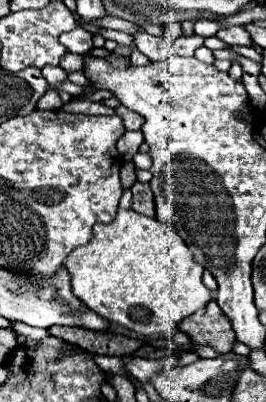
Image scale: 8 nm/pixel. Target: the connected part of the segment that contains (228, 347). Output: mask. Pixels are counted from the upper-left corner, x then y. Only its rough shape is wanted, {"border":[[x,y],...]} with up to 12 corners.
{"border":[[216,301],[180,323],[196,345],[232,353],[234,331]]}

